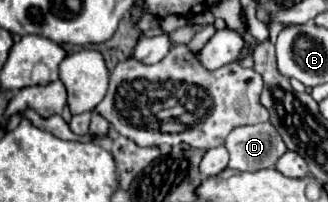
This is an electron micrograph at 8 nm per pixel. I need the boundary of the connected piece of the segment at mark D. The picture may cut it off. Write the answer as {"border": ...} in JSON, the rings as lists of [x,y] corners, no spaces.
{"border":[[[271,122],[235,128],[227,136],[225,148],[231,156],[229,168],[245,172],[273,168],[279,156],[287,152],[283,138]]]}

